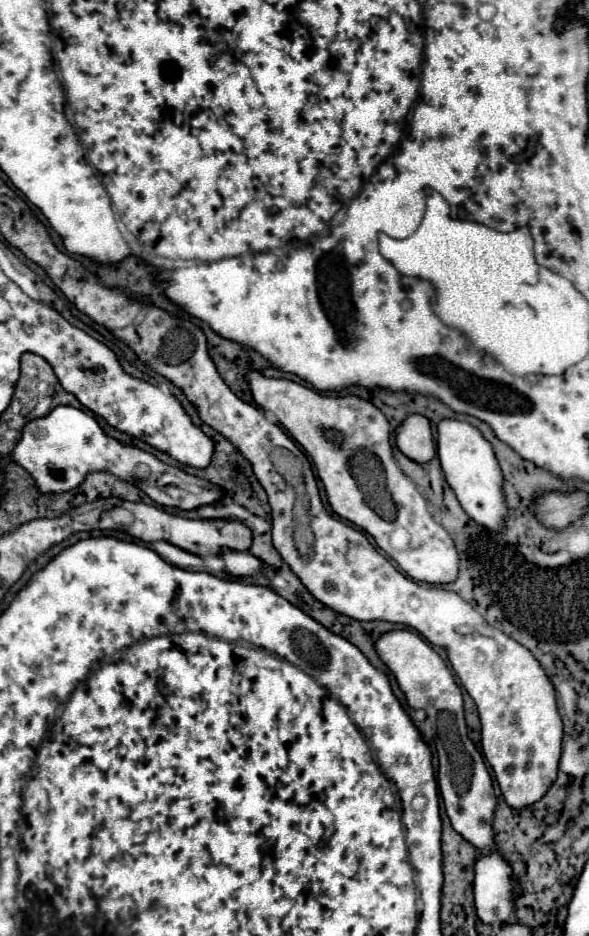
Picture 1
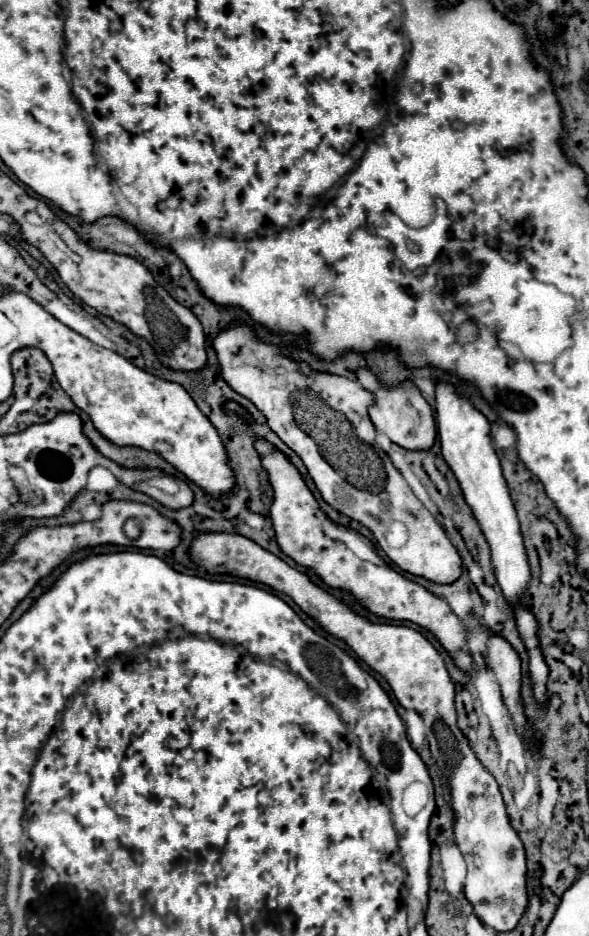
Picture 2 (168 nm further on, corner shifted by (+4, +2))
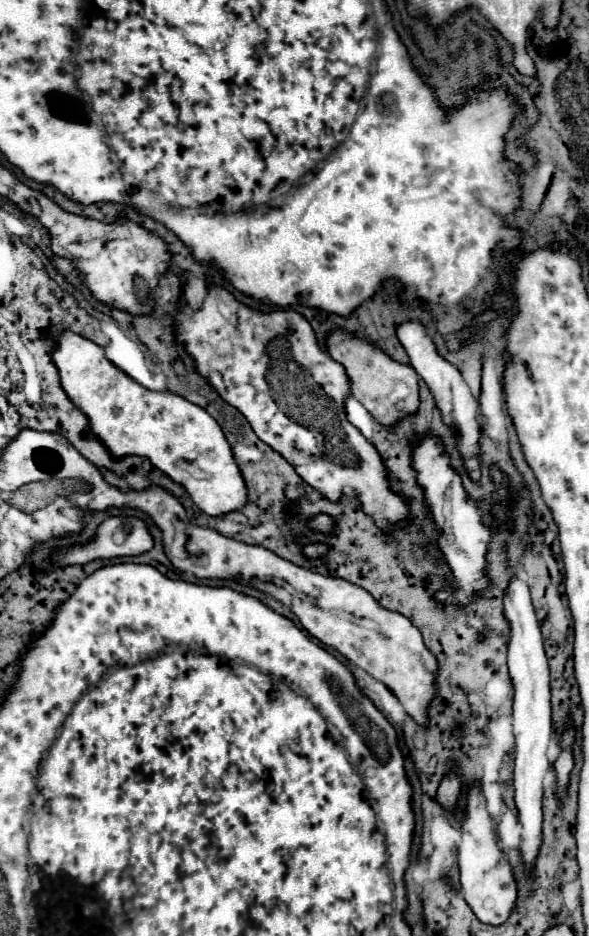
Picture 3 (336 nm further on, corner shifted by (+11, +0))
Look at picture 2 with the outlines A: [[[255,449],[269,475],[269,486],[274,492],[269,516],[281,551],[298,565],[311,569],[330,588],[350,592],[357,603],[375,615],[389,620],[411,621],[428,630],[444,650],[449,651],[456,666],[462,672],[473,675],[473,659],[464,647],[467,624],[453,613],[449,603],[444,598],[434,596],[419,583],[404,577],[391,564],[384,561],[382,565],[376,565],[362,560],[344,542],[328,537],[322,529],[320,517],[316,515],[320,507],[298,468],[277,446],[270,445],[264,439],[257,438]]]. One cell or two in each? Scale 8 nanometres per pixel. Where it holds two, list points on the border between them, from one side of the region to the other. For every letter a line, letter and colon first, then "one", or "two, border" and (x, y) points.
A: one

